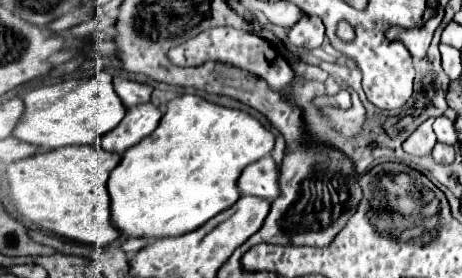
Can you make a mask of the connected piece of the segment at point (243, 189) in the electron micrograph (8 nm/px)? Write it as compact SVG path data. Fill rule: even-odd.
M265 156L249 164L237 180L241 196L257 196L263 200L275 200L279 194L279 168L271 156Z

